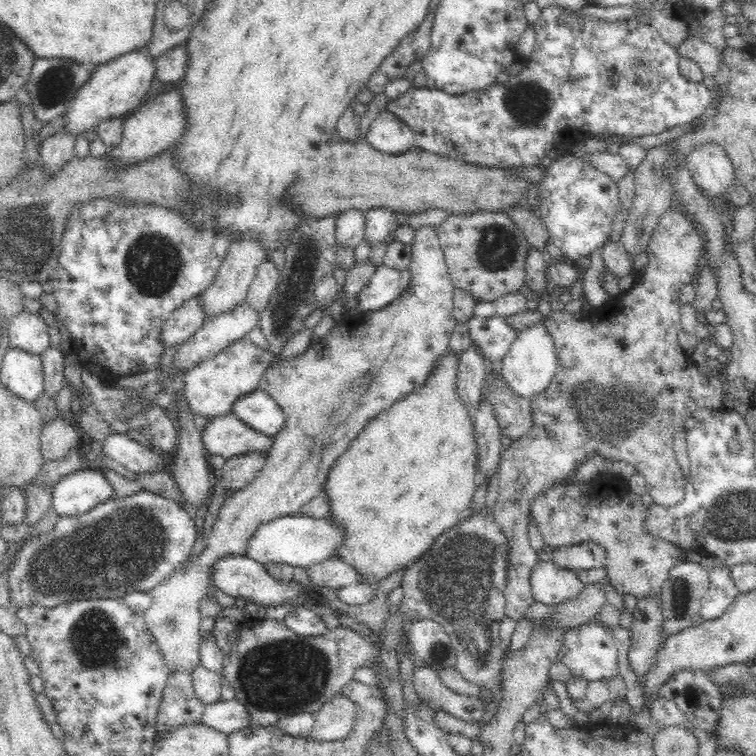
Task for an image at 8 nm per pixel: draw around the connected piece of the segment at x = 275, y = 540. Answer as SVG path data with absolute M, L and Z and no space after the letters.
M300 512L275 518L261 524L247 542L246 555L262 564L290 564L306 568L326 558L334 557L334 550L342 542L342 533L326 519L312 519Z

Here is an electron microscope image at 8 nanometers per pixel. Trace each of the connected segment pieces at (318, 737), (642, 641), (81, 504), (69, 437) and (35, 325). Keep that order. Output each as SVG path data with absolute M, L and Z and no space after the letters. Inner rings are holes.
M334 696L321 710L313 714L312 731L306 734L306 740L321 742L342 741L352 731L357 718L356 708L350 699Z
M641 598L632 610L633 622L629 628L631 645L628 660L632 671L637 676L638 684L642 683L643 675L647 674L648 666L651 666L655 652L659 650L660 644L666 637L660 633L658 626L658 600L656 598Z
M97 465L86 466L54 484L51 506L59 516L74 516L88 512L114 496L104 470Z
M56 417L47 424L42 424L41 452L46 461L62 458L69 449L79 443L81 431L74 429L66 423L63 417Z
M22 307L7 323L6 334L11 347L39 354L50 344L47 329L40 314L30 314Z

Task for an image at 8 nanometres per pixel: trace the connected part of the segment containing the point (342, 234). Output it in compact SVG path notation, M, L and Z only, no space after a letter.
M348 210L336 218L335 251L359 246L365 239L364 211Z

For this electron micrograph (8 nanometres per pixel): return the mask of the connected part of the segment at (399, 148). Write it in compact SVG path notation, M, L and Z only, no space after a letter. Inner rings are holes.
M382 110L363 136L384 154L400 154L417 146L414 131L392 110Z

